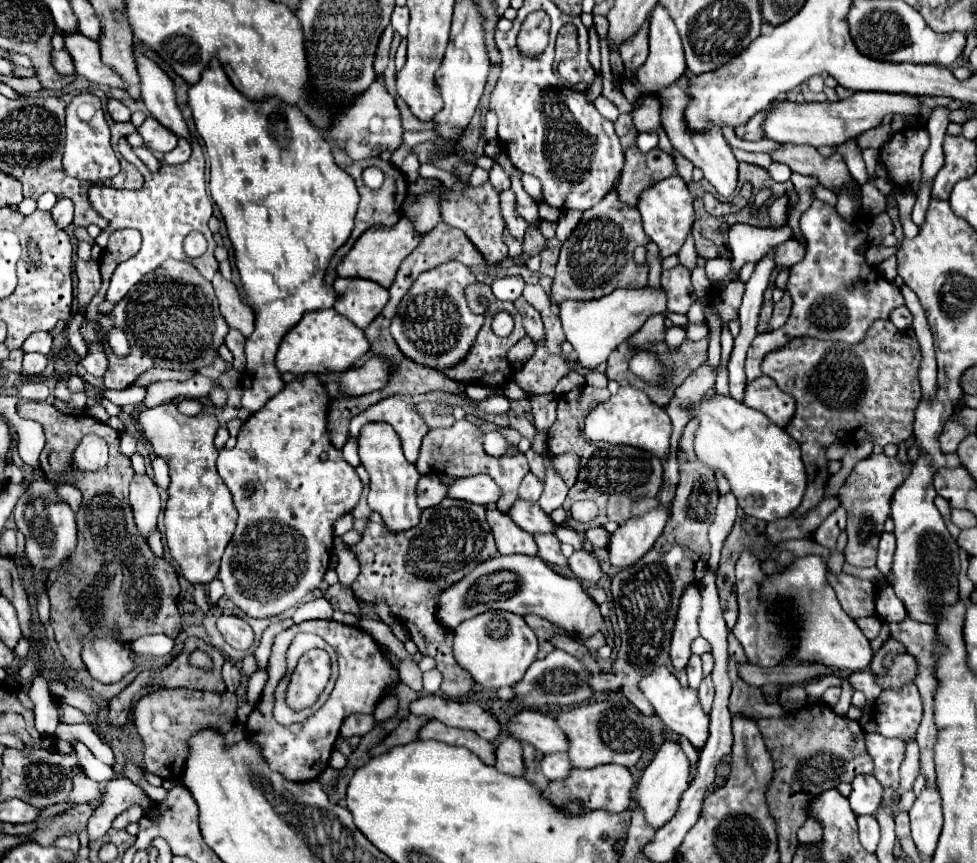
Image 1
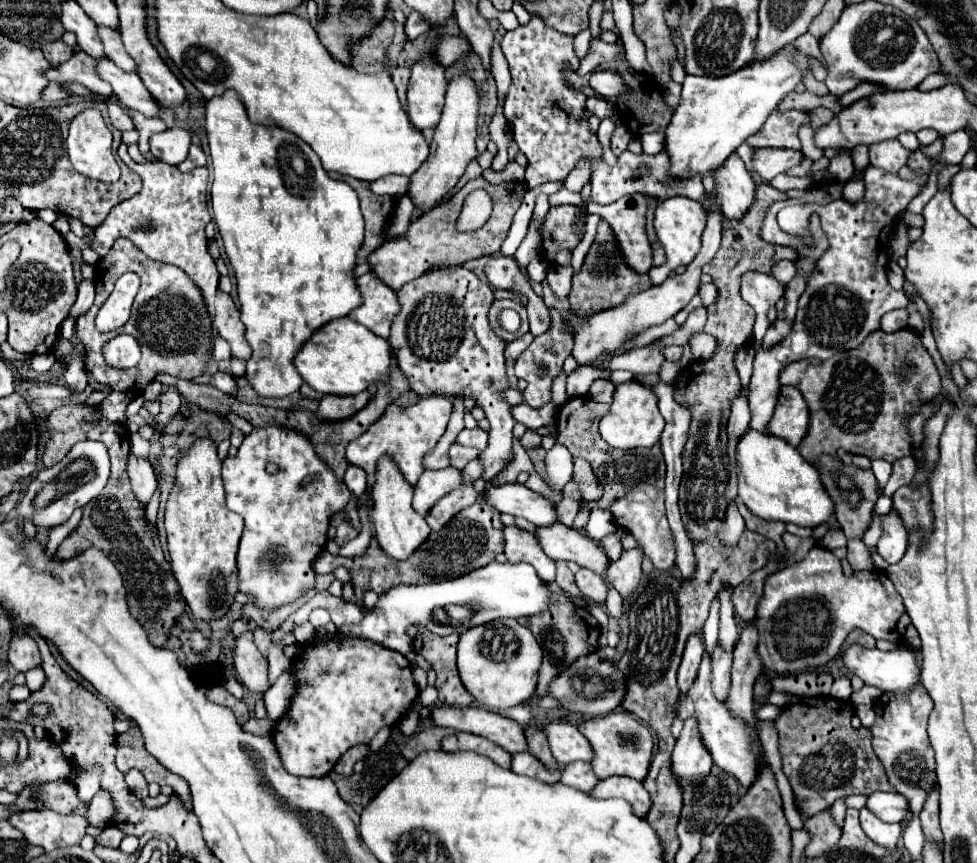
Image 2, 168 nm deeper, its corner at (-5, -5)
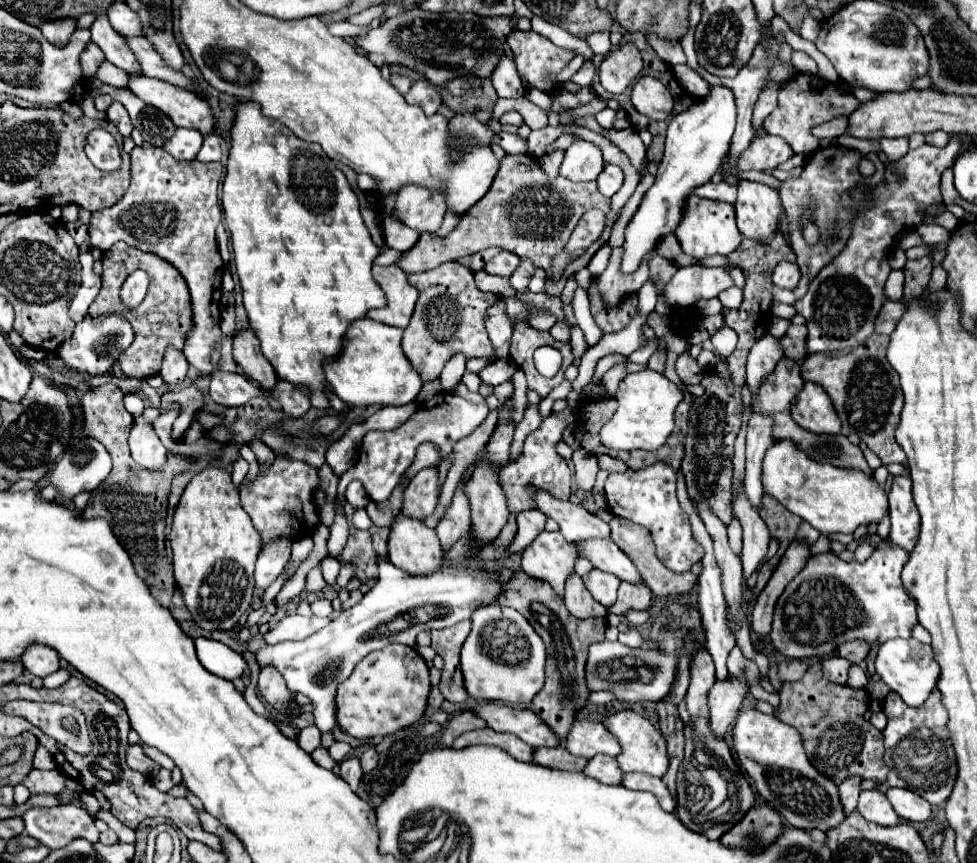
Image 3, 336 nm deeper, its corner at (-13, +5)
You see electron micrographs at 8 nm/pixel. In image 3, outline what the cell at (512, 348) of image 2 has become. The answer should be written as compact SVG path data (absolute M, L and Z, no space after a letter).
M537 311L537 313L531 313L531 319L529 319L529 325L533 327L533 329L537 329L537 331L549 331L553 325L555 325L555 317L551 315L551 313L541 313L541 311Z

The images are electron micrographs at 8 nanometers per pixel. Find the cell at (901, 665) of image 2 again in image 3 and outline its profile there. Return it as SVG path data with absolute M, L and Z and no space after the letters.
M891 639L887 643L881 645L877 659L875 659L875 669L877 675L895 691L901 695L901 699L905 703L909 703L911 707L919 707L921 703L925 703L925 699L929 697L929 693L933 691L935 683L937 683L937 661L933 659L933 651L929 645L919 643L917 639Z

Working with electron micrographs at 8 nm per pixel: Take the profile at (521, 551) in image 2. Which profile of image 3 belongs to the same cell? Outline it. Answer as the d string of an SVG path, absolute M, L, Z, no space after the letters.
M543 531L531 545L521 553L521 569L533 577L553 585L559 595L563 595L565 579L573 573L577 559L577 549L565 541L565 537L555 531Z

